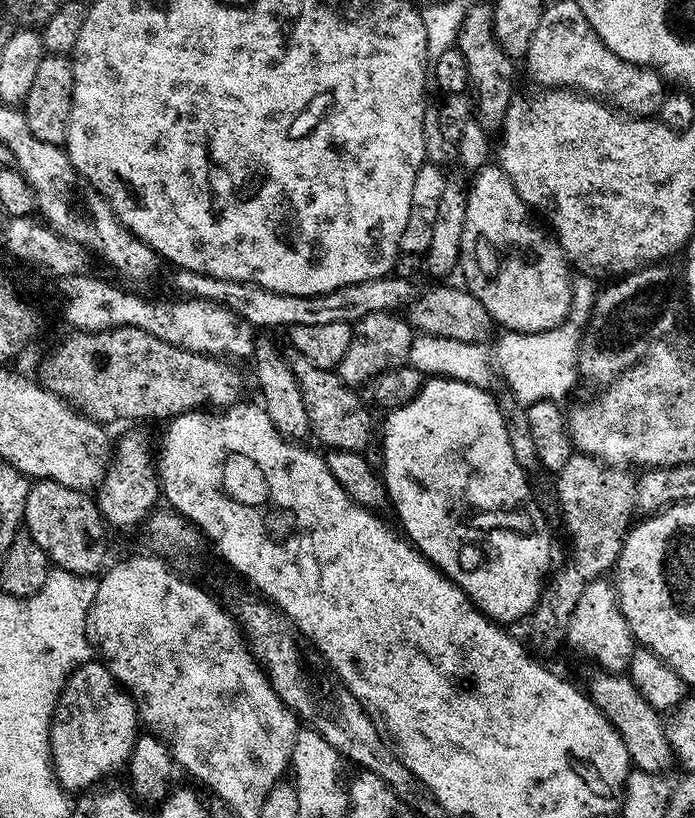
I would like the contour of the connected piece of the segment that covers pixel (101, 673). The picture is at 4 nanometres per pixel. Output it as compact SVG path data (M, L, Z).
M89 660L75 667L65 679L48 726L49 755L57 783L68 792L80 792L101 783L98 781L104 776L127 763L139 724L132 697L101 661Z

